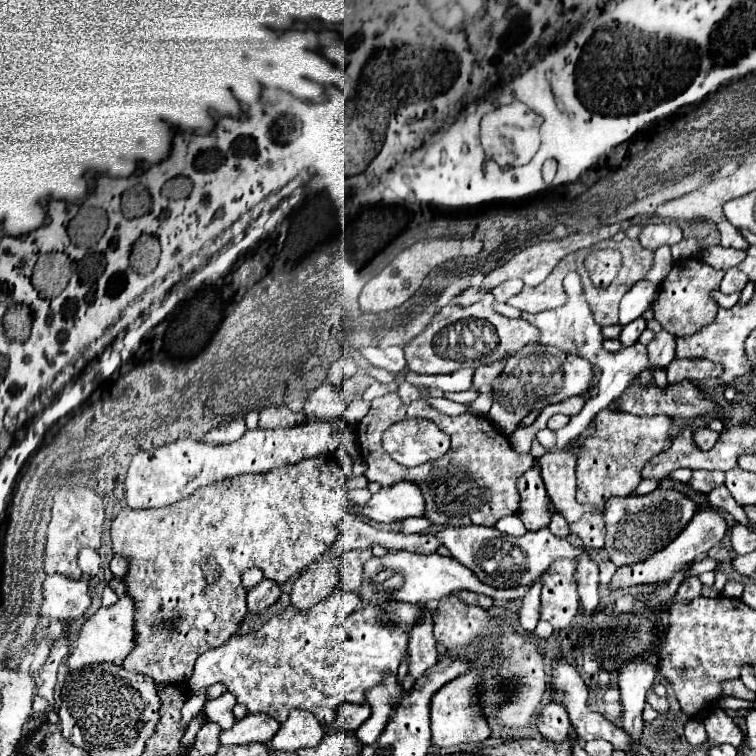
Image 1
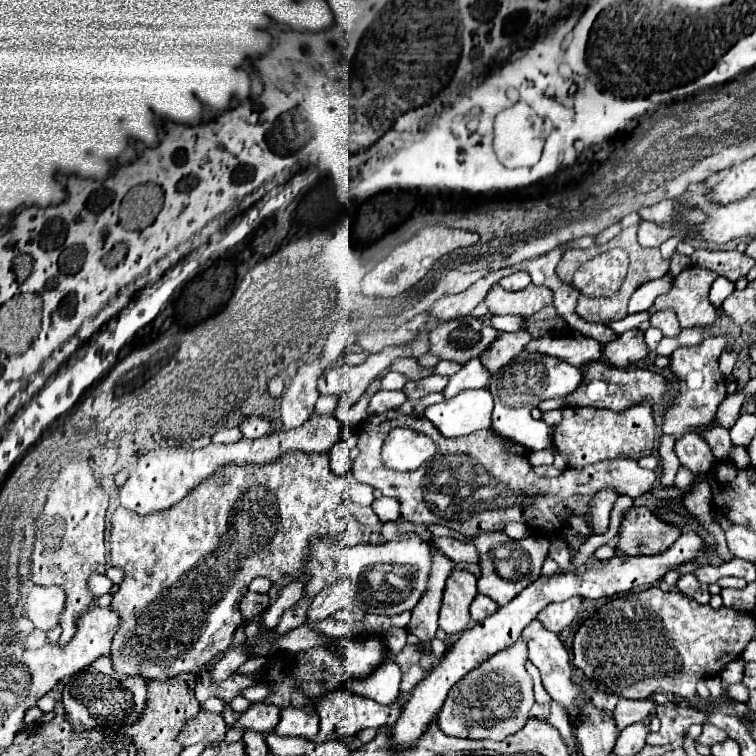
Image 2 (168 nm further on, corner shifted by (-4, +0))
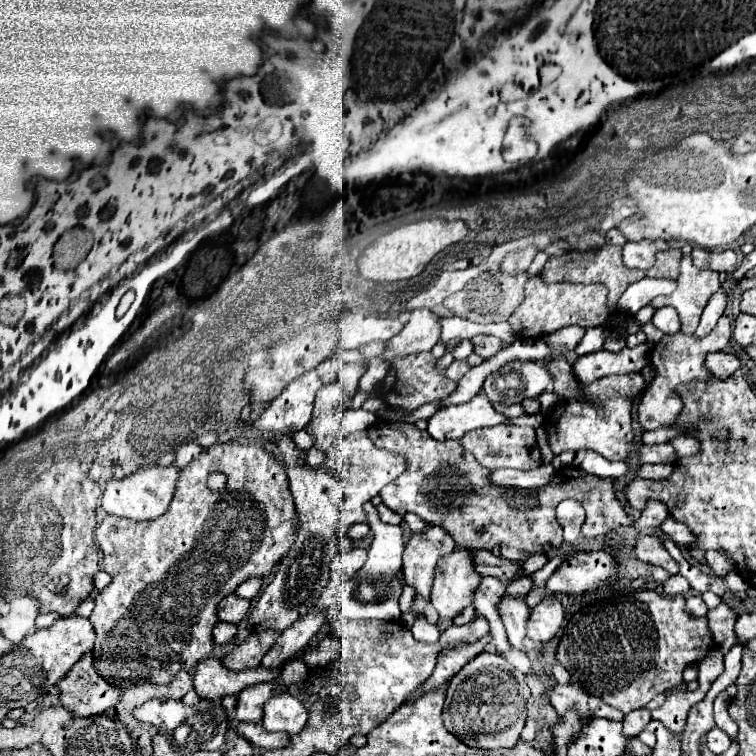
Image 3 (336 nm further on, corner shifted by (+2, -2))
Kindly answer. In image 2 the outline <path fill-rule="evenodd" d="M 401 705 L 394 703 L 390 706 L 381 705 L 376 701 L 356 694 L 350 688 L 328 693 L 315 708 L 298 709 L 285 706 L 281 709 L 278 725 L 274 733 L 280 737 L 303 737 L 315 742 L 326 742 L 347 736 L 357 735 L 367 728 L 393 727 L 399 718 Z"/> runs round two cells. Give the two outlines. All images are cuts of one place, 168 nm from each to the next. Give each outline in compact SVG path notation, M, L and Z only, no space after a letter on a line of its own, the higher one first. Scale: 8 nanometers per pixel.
M350 688L328 693L317 704L316 712L320 716L320 730L314 737L315 742L326 742L347 736L357 735L359 731L367 728L393 727L399 718L401 705L394 703L390 706L381 705L376 701L356 694Z
M285 706L285 709L281 709L274 733L280 737L303 737L314 740L319 730L320 716L316 708L298 709L293 706Z

